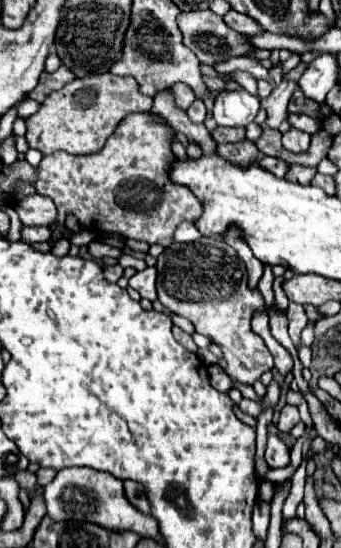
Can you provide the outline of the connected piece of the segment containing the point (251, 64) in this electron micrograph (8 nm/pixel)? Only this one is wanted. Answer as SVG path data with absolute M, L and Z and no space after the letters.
M244 56L244 58L230 58L228 62L218 62L216 64L216 72L236 72L236 70L244 70L244 72L252 74L254 78L268 78L268 80L272 80L268 76L268 70L260 64L258 58Z

